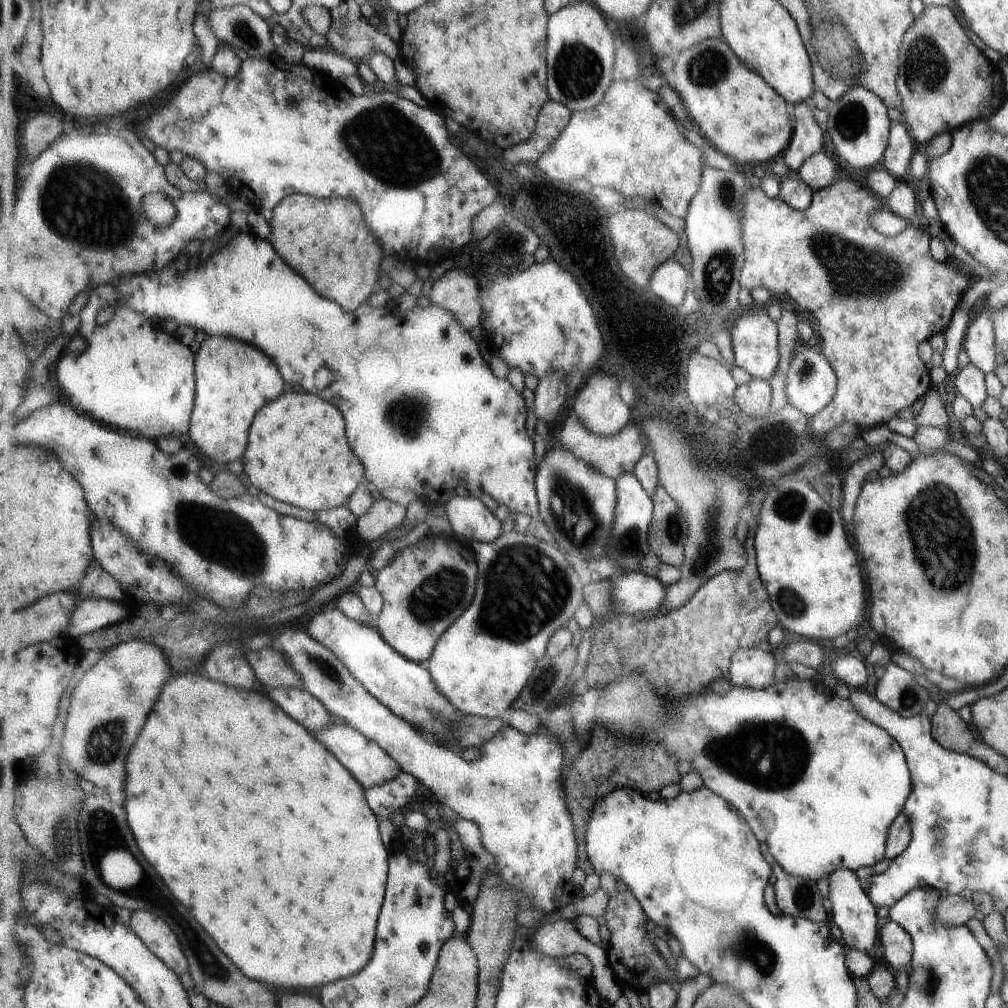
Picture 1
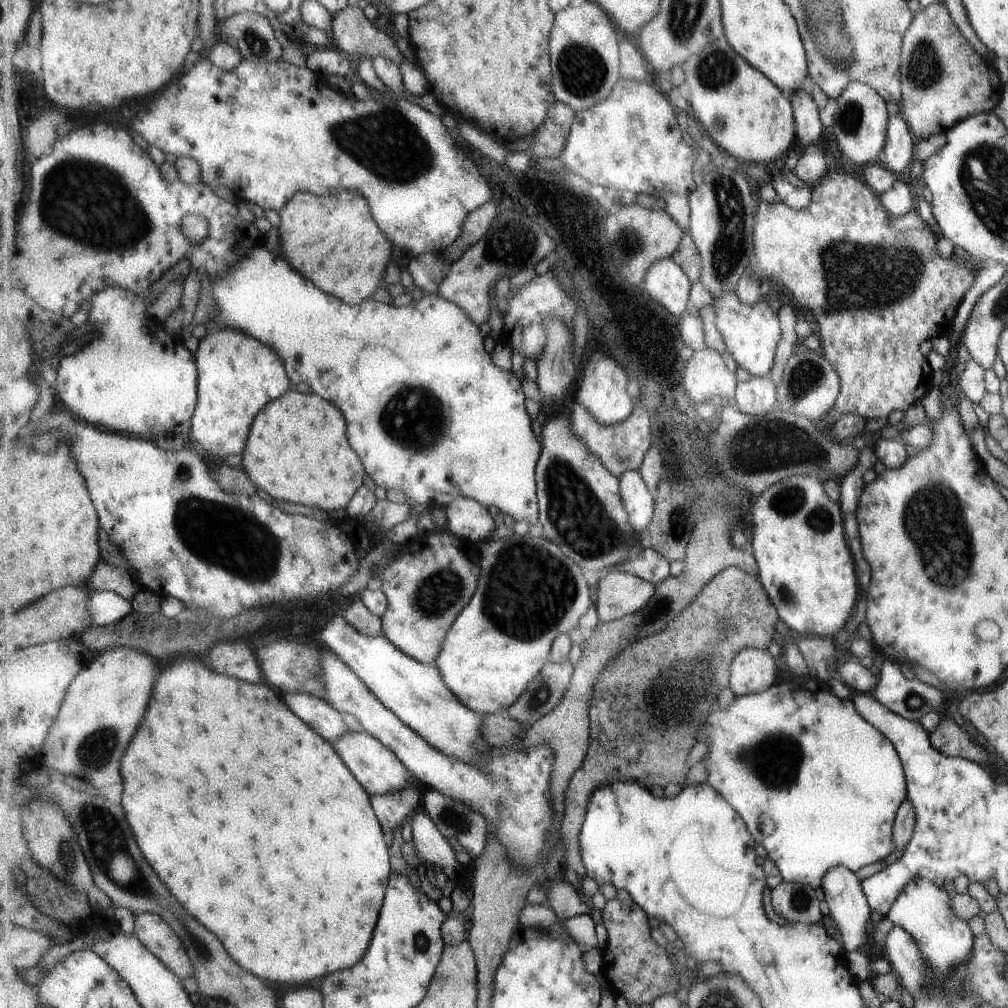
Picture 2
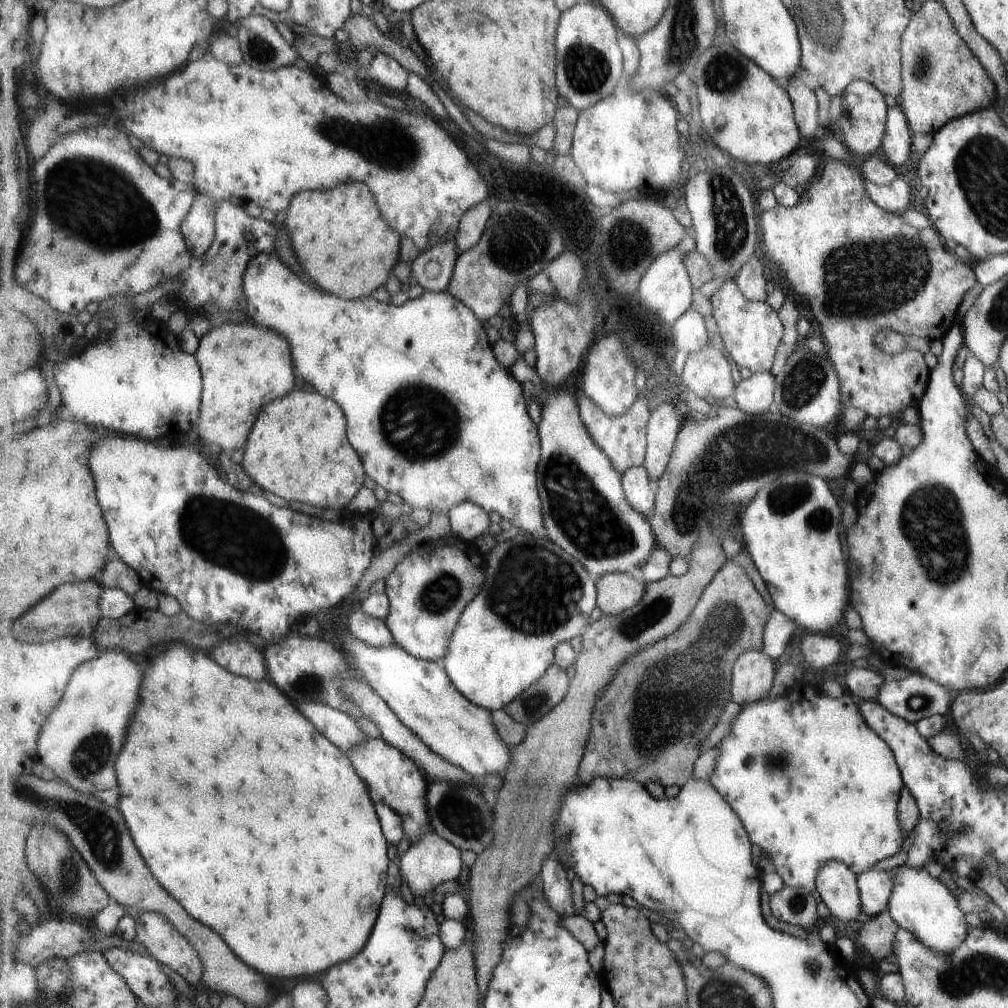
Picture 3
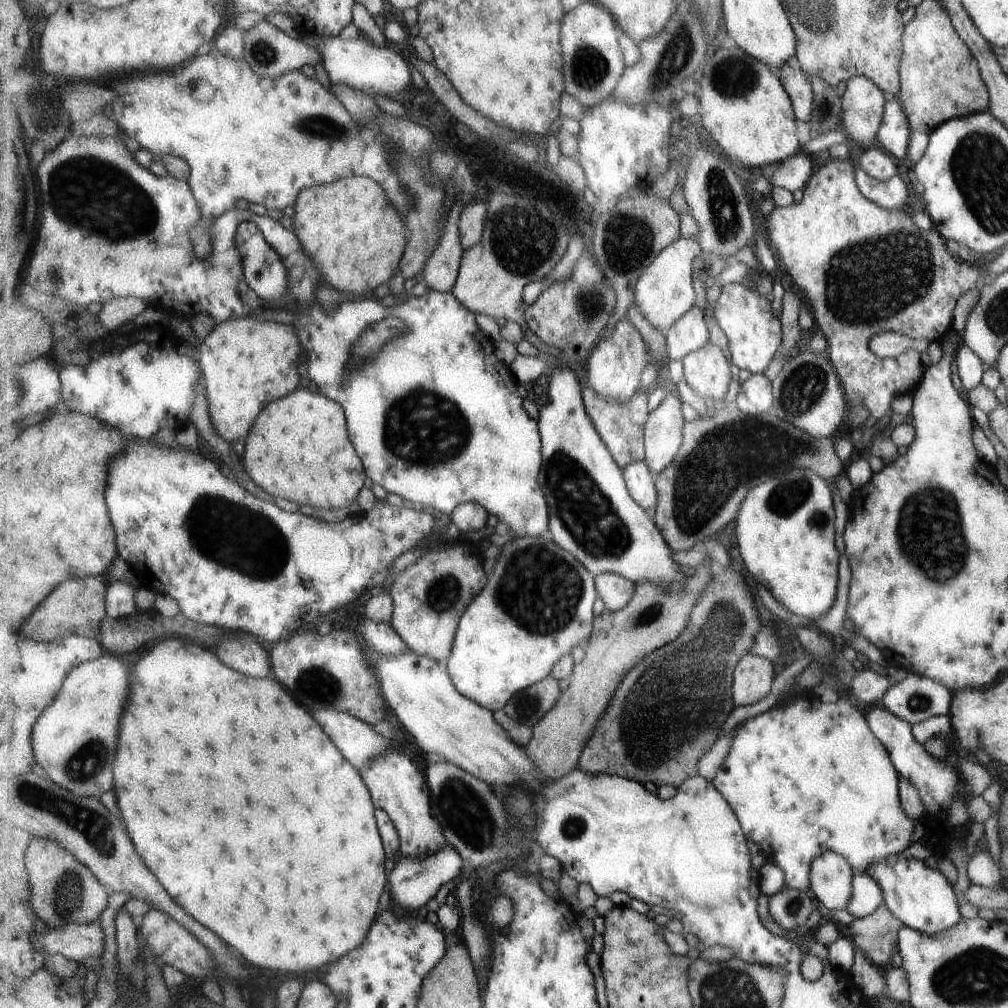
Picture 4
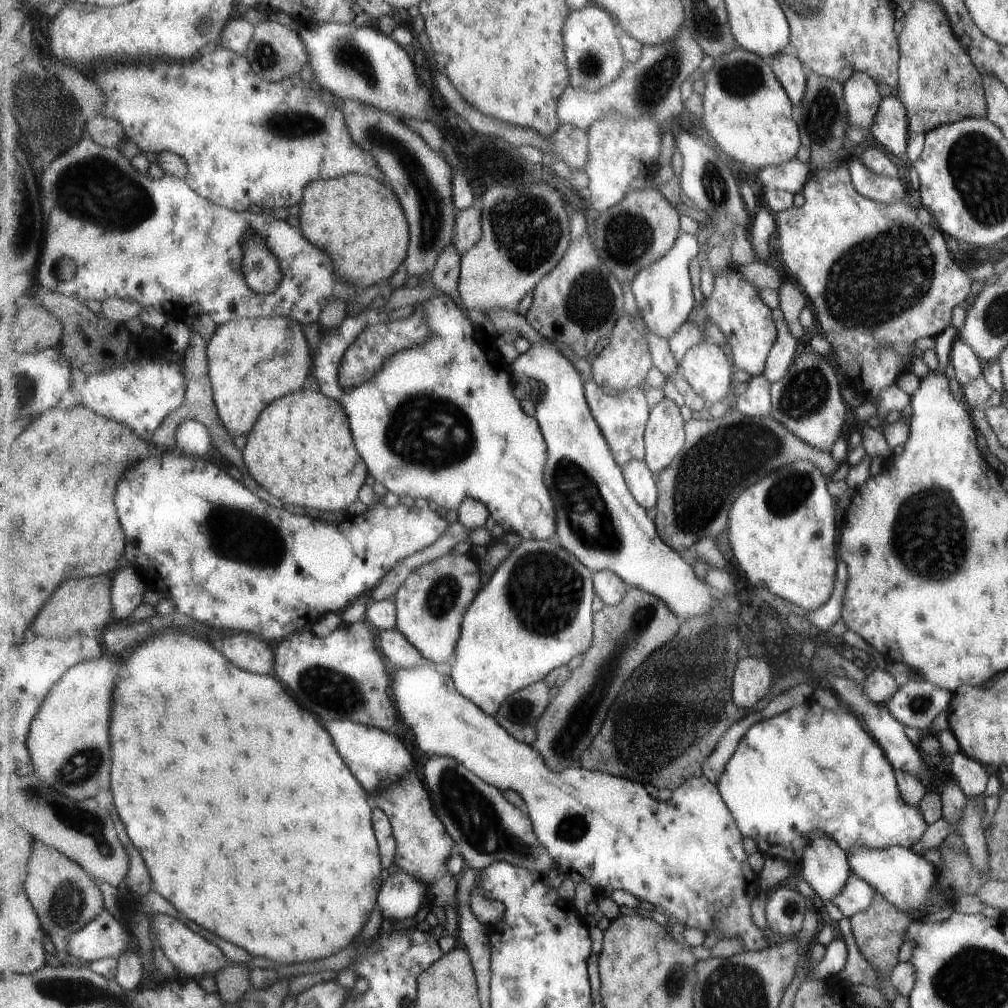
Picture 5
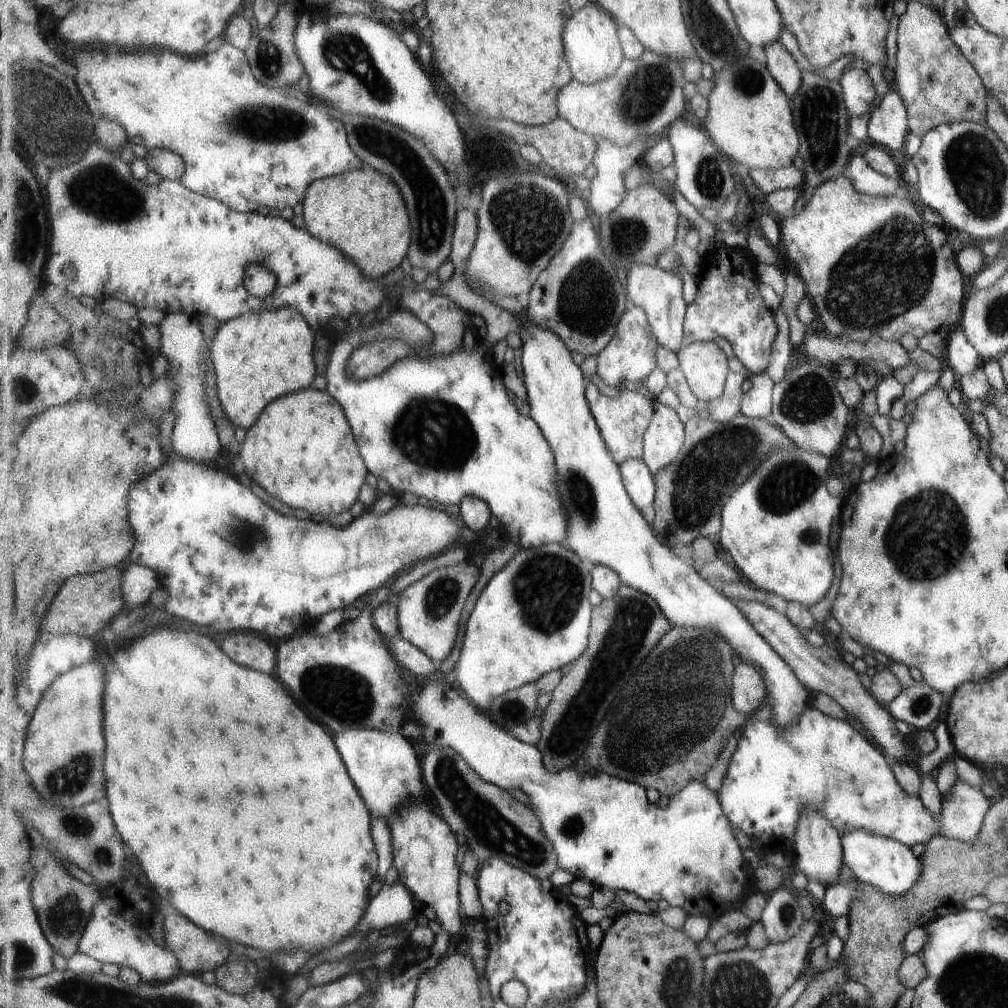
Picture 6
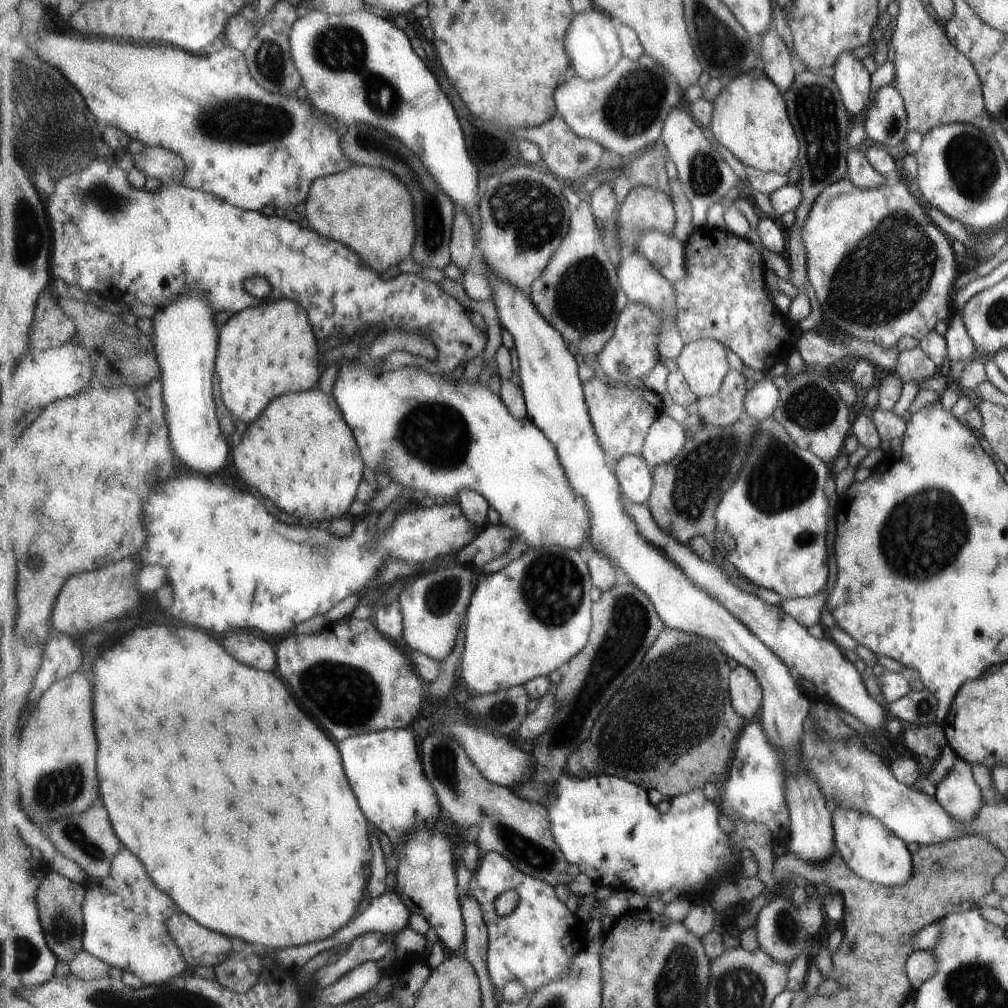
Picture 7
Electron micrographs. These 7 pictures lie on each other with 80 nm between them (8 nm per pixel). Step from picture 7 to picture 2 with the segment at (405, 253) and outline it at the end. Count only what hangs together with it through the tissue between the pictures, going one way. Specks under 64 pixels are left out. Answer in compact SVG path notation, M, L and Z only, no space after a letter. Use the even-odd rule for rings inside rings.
M297 192L279 214L285 258L315 286L343 302L361 304L383 285L383 274L393 262L394 248L373 220L365 196L357 192L341 192L337 196Z

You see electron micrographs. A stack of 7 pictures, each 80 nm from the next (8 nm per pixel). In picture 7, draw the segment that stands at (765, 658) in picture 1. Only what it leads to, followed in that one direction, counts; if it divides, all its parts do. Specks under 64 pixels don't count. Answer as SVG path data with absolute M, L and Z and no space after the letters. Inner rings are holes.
M738 665L730 674L732 703L742 717L753 720L762 710L764 690L757 675L746 666Z

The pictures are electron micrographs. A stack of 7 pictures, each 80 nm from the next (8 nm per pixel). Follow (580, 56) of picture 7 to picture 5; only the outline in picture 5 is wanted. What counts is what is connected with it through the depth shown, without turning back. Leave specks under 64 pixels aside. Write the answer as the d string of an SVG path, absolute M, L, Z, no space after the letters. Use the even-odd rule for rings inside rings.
M589 4L581 10L572 11L567 17L564 24L564 47L571 82L575 88L595 92L613 84L621 76L627 60L615 28L617 24L611 18L611 13L599 8L599 4Z

